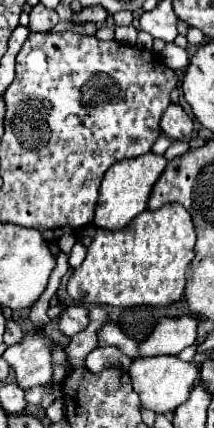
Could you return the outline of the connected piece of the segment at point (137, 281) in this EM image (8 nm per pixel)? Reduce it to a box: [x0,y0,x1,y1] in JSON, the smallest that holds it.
[68,203,196,307]

